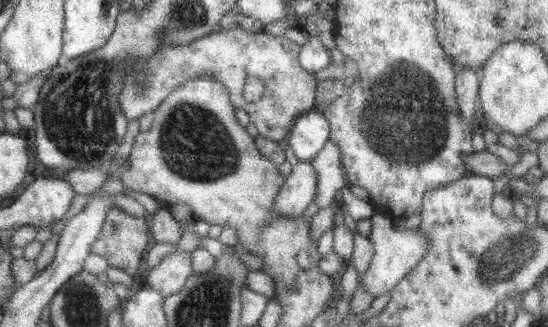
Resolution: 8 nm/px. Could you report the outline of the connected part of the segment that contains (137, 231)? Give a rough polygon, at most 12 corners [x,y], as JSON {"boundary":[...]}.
{"boundary":[[114,207],[93,253],[138,277],[151,218]]}

